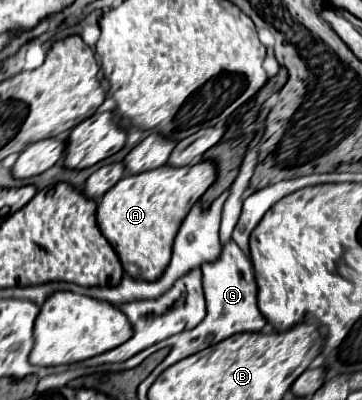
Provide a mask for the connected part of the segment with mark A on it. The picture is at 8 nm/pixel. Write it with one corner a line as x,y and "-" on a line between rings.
200,161
186,167
158,167
148,173
122,177
100,201
96,209
96,221
102,235
114,247
124,271
138,281
158,279
172,255
172,241
180,229
180,223
192,209
192,205
214,183
216,167
210,161

